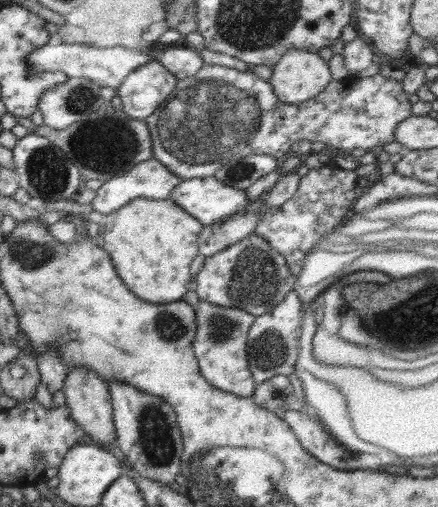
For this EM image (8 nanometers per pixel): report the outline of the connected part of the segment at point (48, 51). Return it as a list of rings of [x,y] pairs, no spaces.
[[[51,41],[33,50],[29,54],[29,67],[33,72],[64,72],[68,78],[88,78],[97,83],[100,87],[109,86],[116,89],[121,86],[123,79],[139,66],[152,62],[146,50],[127,50],[123,46],[111,48],[96,48],[85,44],[65,44],[59,41]]]

